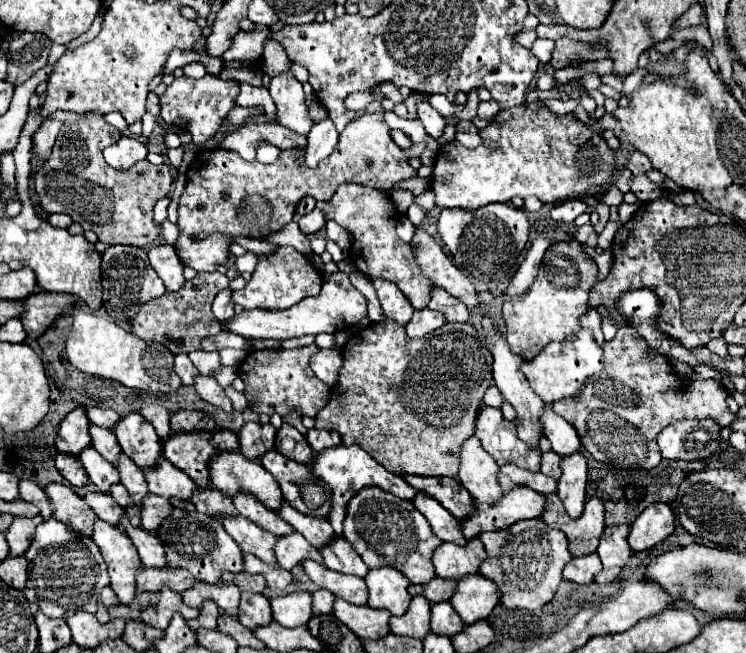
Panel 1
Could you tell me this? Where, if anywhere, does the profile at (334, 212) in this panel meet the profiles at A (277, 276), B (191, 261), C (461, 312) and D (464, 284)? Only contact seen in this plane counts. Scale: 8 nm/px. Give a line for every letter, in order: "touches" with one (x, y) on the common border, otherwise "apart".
A: apart
B: touches (358, 184)
C: touches (429, 296)
D: touches (418, 266)

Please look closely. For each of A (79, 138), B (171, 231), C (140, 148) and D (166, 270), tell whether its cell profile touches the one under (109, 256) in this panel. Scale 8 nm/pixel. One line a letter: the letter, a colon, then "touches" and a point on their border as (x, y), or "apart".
A: touches (129, 244)
B: apart
C: apart
D: touches (155, 270)

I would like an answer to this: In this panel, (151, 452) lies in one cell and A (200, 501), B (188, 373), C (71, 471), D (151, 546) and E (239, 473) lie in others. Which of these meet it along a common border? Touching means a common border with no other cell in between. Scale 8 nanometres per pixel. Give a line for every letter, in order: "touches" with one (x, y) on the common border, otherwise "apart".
A: apart
B: apart
C: apart
D: apart
E: apart

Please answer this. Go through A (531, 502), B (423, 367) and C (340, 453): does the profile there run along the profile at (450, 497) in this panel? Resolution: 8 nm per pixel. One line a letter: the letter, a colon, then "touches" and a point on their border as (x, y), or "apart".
A: touches (470, 515)
B: touches (429, 476)
C: touches (408, 483)

